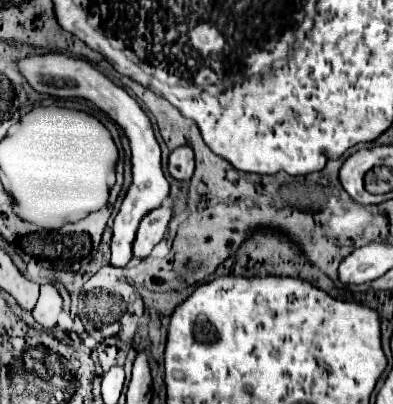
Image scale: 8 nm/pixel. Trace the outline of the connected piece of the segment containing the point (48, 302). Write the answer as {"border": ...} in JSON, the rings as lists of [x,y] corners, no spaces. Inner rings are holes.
{"border":[[[42,283],[40,285],[40,299],[32,311],[34,319],[42,327],[54,327],[60,311],[62,311],[62,297],[60,297],[58,289],[52,283]]]}

